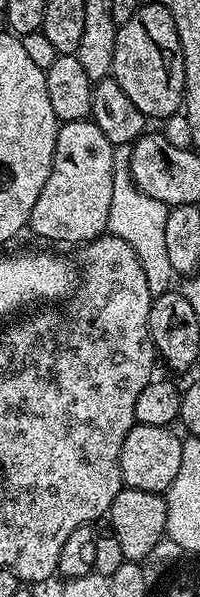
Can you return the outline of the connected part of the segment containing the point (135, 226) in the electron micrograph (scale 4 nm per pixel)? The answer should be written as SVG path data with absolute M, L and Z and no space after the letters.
M115 148L112 207L108 211L106 227L113 236L124 239L124 243L128 243L132 251L136 251L136 259L140 259L140 267L144 267L144 276L148 279L151 298L159 297L161 293L171 292L173 285L170 284L176 280L171 260L167 256L167 244L164 243L164 227L170 211L171 206L144 195L144 191L136 187L130 174L130 149Z

